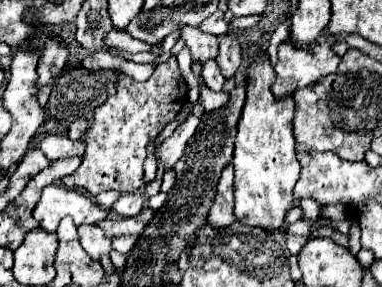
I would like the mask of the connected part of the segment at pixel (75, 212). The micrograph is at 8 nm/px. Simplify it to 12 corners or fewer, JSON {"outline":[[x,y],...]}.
{"outline":[[48,185],[34,209],[44,231],[62,217],[98,225],[108,211],[78,191]]}

